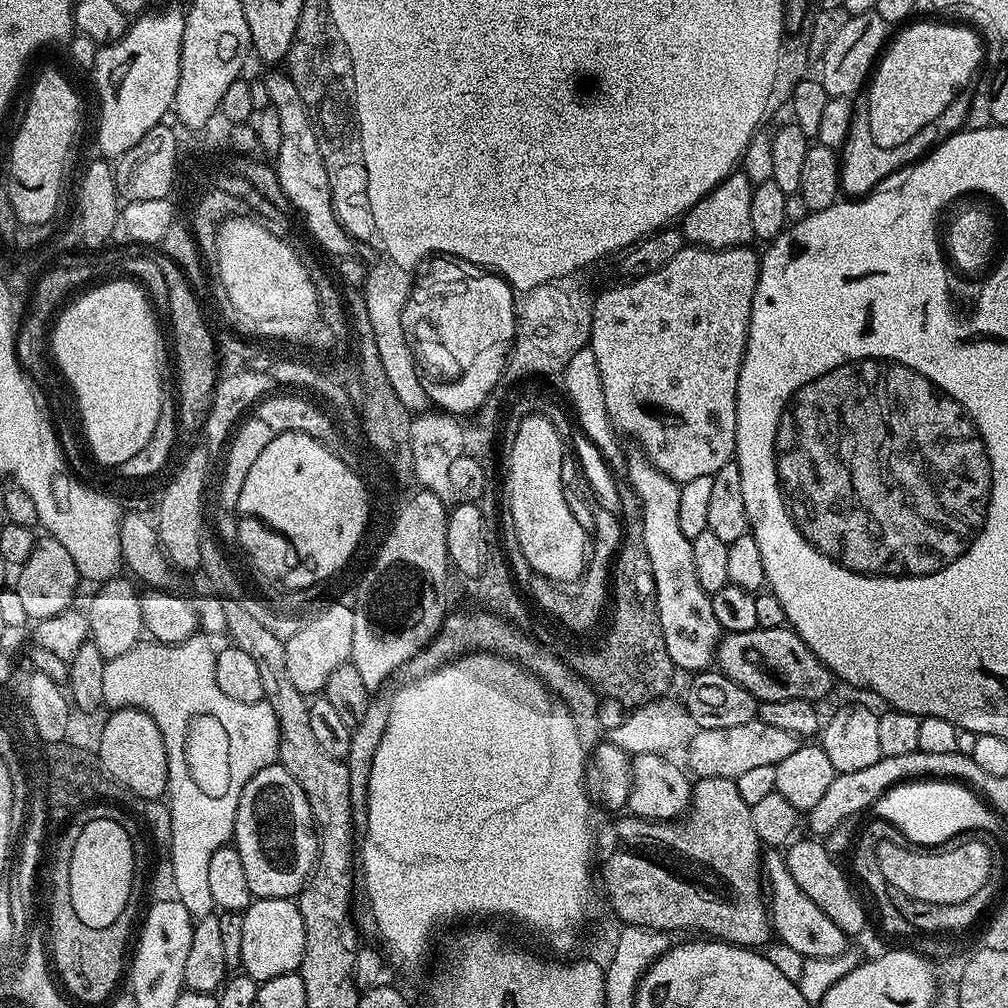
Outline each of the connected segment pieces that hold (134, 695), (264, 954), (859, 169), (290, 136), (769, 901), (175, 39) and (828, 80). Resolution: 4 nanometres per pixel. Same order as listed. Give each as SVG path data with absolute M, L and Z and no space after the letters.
M197 634L180 644L147 643L136 643L126 654L107 661L103 671L104 704L112 710L137 708L154 718L164 739L171 775L175 777L170 796L176 801L171 802L169 807L170 818L173 819L170 854L172 884L176 887L174 896L182 902L182 906L186 906L193 918L211 916L214 905L210 898L208 877L210 858L214 850L225 847L233 839L238 798L242 798L246 782L250 782L258 770L277 763L280 754L278 718L266 702L234 702L234 698L226 698L226 694L218 690L218 682L214 682L217 649L212 648L211 639Z
M256 898L244 909L242 915L244 921L240 962L247 975L253 976L257 982L263 982L299 969L306 946L306 930L302 926L300 905L295 899Z
M857 107L852 114L850 134L844 143L840 161L840 187L843 195L848 198L863 198L869 195L873 190L879 188L880 183L887 176L892 176L901 168L909 167L929 150L935 148L940 141L958 131L961 129L957 124L932 124L928 132L920 132L920 136L916 136L916 140L908 140L904 148L896 148L896 152L884 152L884 148L876 148L876 144L868 140L868 124L864 124L864 111Z
M272 70L263 77L266 90L270 94L270 102L278 110L279 125L282 126L281 150L274 157L274 167L280 179L280 188L286 194L289 205L304 215L308 223L308 232L328 252L333 252L336 258L349 255L350 237L336 217L330 182L326 174L326 166L322 162L322 154L318 150L318 138L312 122L312 114L308 106L302 102L302 94L296 82L283 71Z
M768 850L762 856L762 876L766 881L766 907L772 922L775 939L781 940L792 952L797 952L800 958L824 959L834 958L849 947L850 937L838 930L822 910L806 894L802 894L802 886L790 878L790 870L784 861L785 853L780 850Z
M176 8L150 12L133 19L118 42L103 45L97 54L94 76L100 91L100 129L96 132L96 144L104 158L118 158L130 146L142 142L176 103L184 12Z
M875 10L857 16L849 15L846 26L842 26L834 42L830 42L830 46L824 51L824 59L818 64L818 79L829 96L852 98L860 87L861 91L869 83L878 57L885 51L886 41L889 39L888 32L890 36L890 25Z

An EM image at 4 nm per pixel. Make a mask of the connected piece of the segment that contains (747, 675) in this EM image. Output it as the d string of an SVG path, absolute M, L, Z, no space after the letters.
M761 626L752 631L721 635L715 663L726 678L742 686L759 703L788 701L790 698L820 702L834 685L834 677L791 627Z

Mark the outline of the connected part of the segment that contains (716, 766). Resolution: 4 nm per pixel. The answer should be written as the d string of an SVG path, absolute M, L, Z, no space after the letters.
M760 719L746 722L743 726L726 726L726 730L701 728L692 736L688 744L686 768L693 777L730 778L746 774L758 766L770 766L782 762L789 754L794 754L801 746L801 737L770 726Z

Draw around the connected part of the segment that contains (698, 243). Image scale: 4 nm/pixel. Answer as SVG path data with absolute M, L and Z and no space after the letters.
M737 170L719 184L712 192L707 192L694 207L682 217L682 235L689 245L698 248L742 248L754 240L754 226L750 222L750 198L753 184L743 171Z

